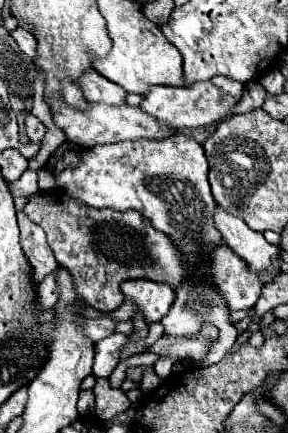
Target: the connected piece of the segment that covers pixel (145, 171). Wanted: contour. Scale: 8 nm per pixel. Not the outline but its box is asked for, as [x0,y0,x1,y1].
[55,133,225,259]

